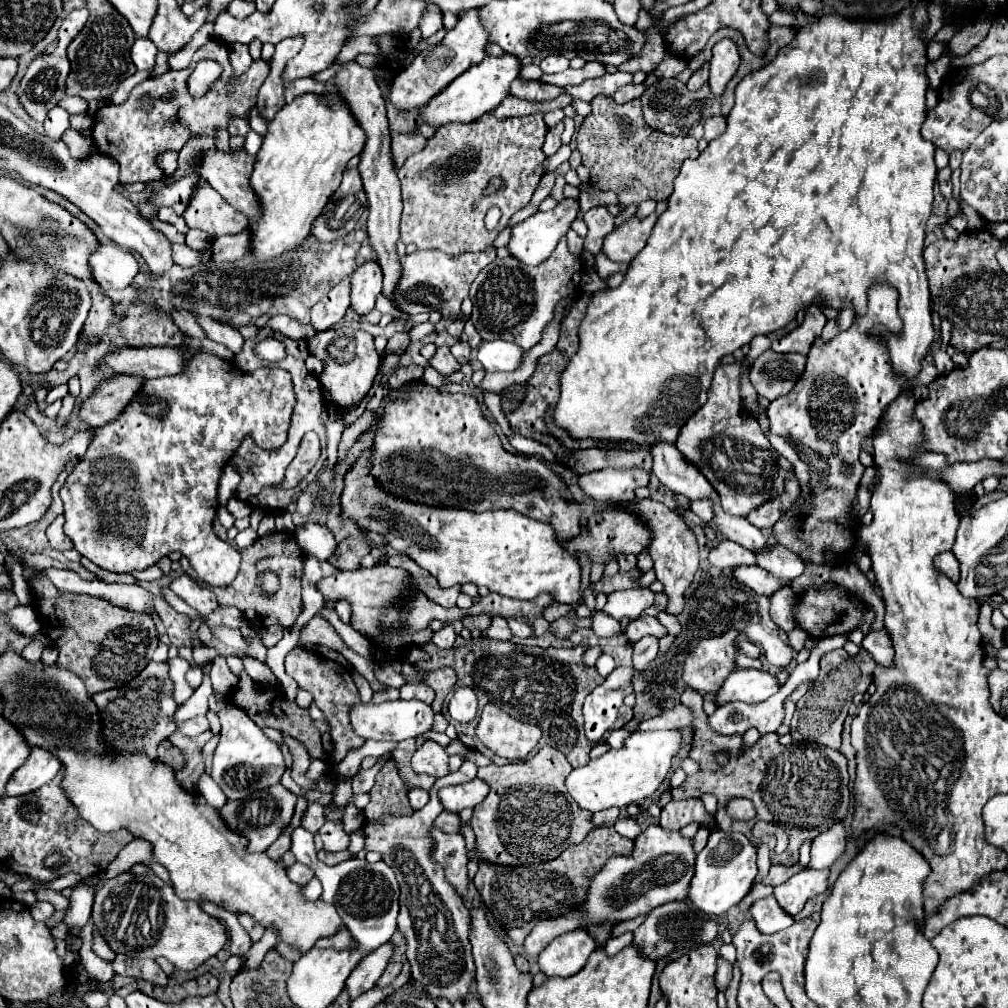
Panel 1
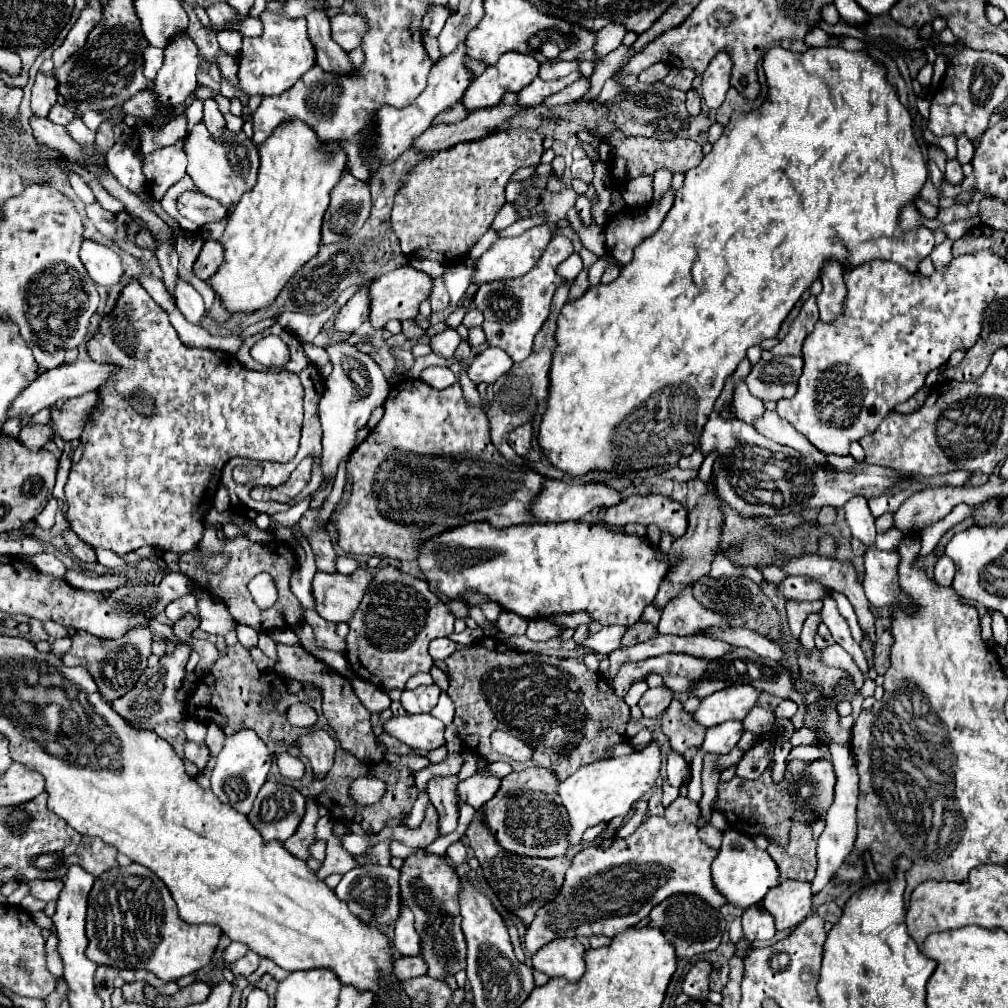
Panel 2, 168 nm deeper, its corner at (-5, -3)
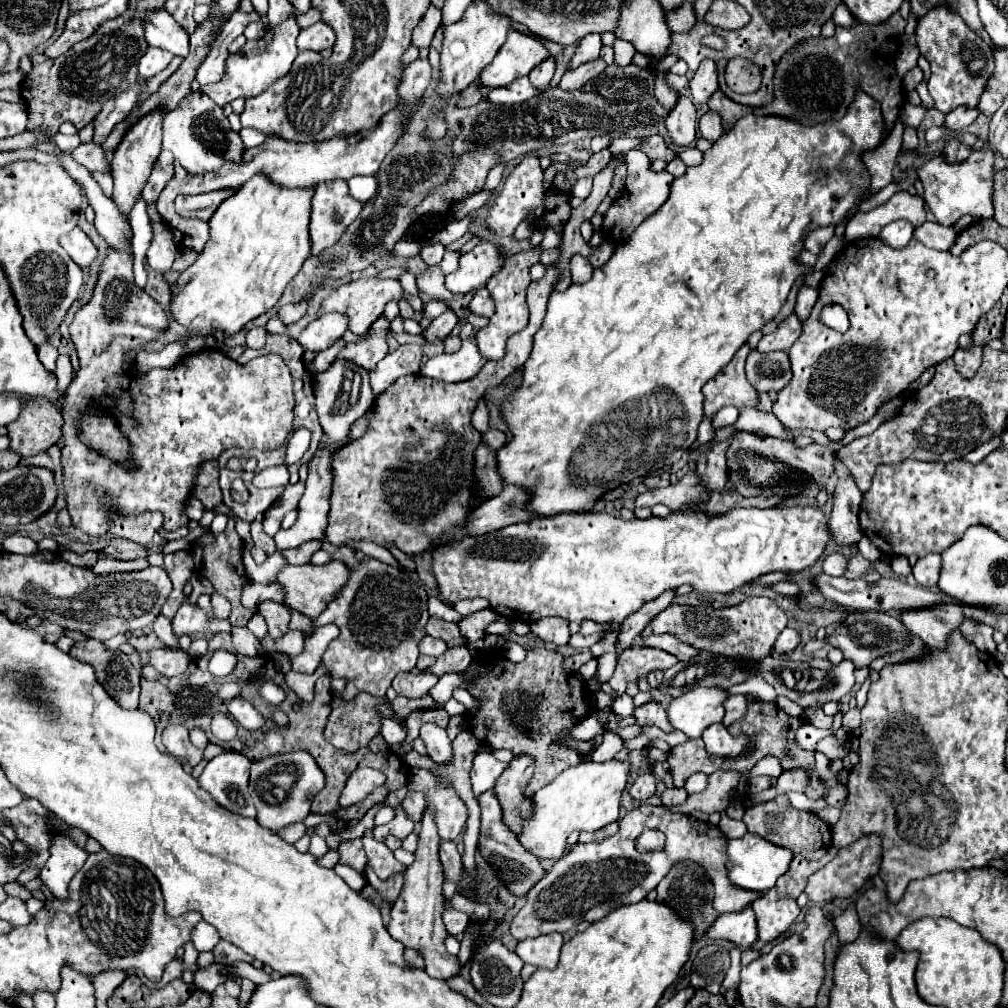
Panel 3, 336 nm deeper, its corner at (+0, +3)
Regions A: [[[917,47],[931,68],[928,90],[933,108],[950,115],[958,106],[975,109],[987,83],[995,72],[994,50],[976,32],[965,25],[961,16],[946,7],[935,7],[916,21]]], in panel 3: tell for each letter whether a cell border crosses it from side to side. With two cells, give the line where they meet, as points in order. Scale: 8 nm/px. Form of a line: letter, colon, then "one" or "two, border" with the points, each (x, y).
A: one

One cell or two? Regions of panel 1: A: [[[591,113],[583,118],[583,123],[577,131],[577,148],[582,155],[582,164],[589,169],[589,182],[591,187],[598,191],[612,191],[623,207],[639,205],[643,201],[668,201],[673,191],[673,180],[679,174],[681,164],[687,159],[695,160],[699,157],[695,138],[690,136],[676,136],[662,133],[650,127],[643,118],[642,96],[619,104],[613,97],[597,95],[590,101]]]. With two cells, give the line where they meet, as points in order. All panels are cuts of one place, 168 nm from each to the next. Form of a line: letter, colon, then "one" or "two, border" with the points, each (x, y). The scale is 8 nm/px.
A: one

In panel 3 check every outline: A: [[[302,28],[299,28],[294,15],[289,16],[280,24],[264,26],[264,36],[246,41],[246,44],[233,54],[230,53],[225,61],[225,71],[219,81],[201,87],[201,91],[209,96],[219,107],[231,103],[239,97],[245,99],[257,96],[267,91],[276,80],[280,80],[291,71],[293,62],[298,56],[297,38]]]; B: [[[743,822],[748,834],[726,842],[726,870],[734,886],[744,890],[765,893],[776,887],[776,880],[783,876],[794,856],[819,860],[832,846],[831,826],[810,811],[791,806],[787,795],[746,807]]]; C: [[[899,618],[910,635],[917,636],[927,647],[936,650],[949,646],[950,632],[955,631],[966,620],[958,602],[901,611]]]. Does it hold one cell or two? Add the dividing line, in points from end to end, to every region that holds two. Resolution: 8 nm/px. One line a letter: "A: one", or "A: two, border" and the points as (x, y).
A: one
B: two, border (748, 833), (756, 833), (776, 845), (786, 847), (794, 855)
C: one

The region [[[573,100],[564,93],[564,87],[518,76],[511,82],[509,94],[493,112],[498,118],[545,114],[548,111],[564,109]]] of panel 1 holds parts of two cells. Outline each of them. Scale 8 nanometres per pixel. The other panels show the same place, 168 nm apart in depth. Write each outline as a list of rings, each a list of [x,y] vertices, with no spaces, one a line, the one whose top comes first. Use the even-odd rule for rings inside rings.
[[[516,77],[510,85],[509,94],[519,99],[539,102],[559,97],[564,92],[564,87],[542,83],[541,80],[527,80]]]
[[[564,92],[559,95],[559,97],[555,97],[555,99],[539,102],[519,99],[508,94],[493,112],[498,118],[529,116],[534,115],[534,113],[545,114],[548,111],[564,109],[564,107],[571,104],[573,100],[574,99]]]

